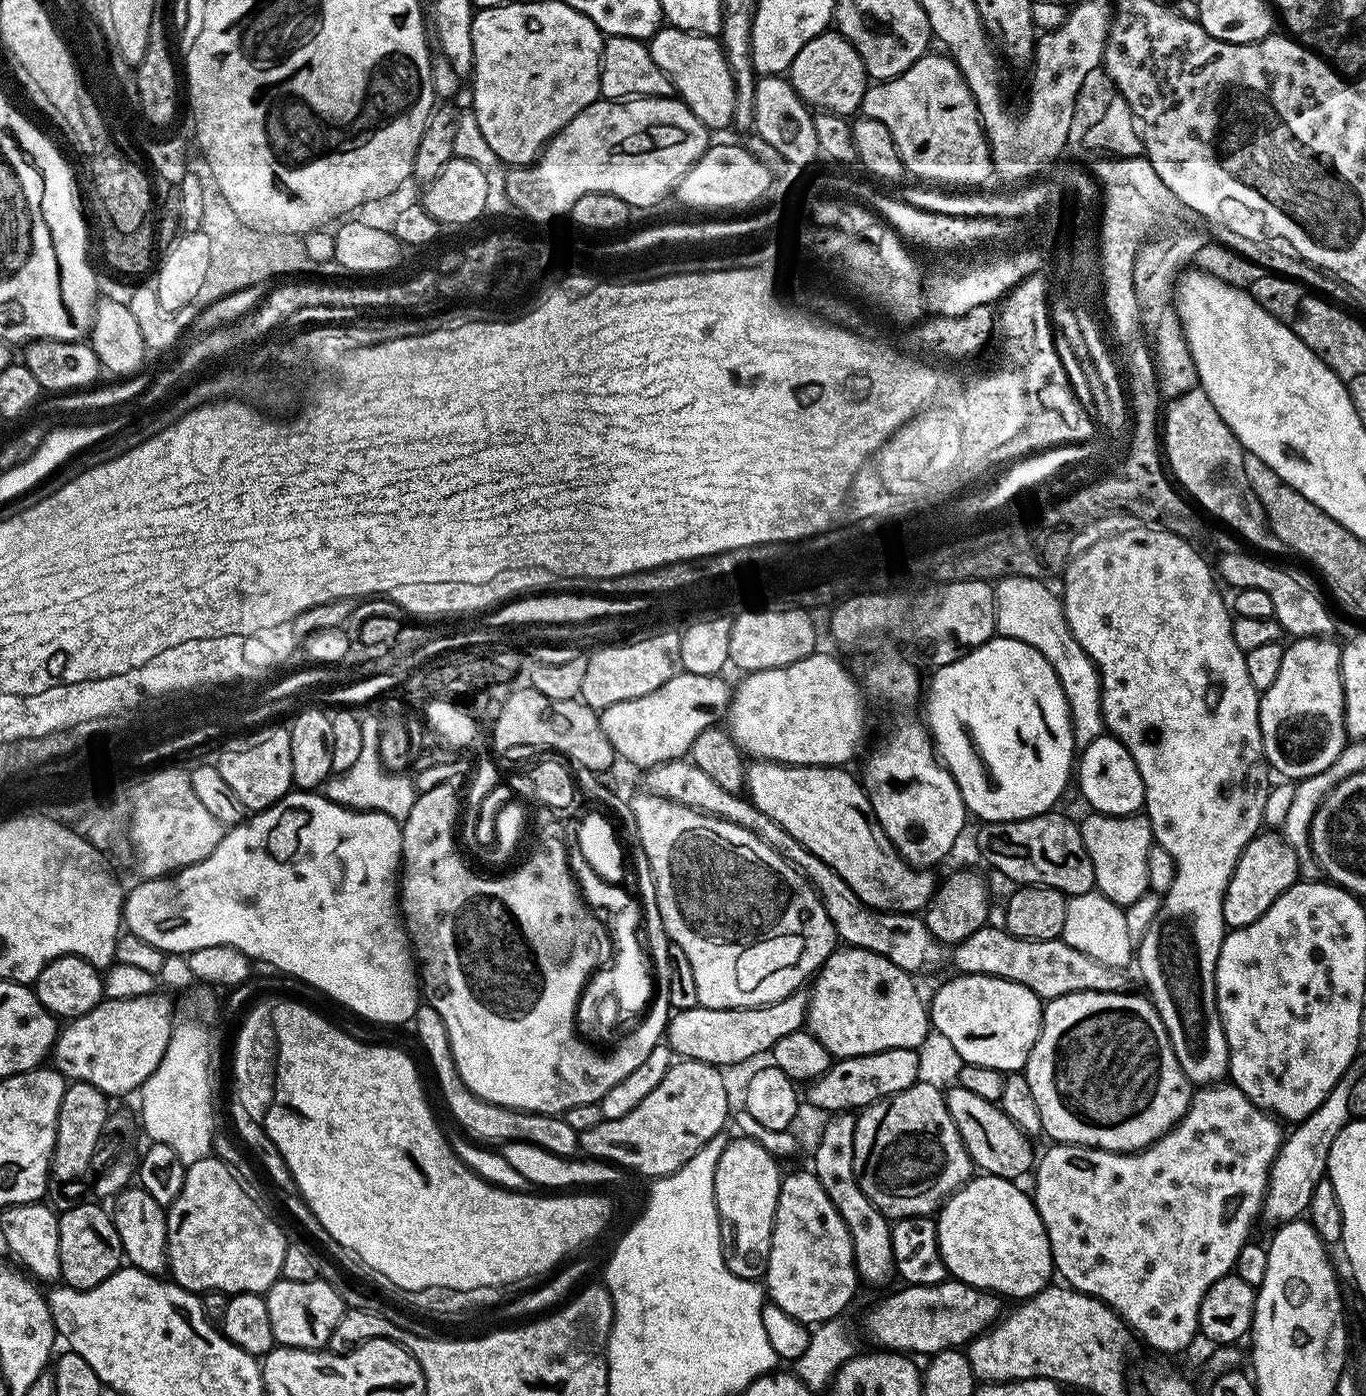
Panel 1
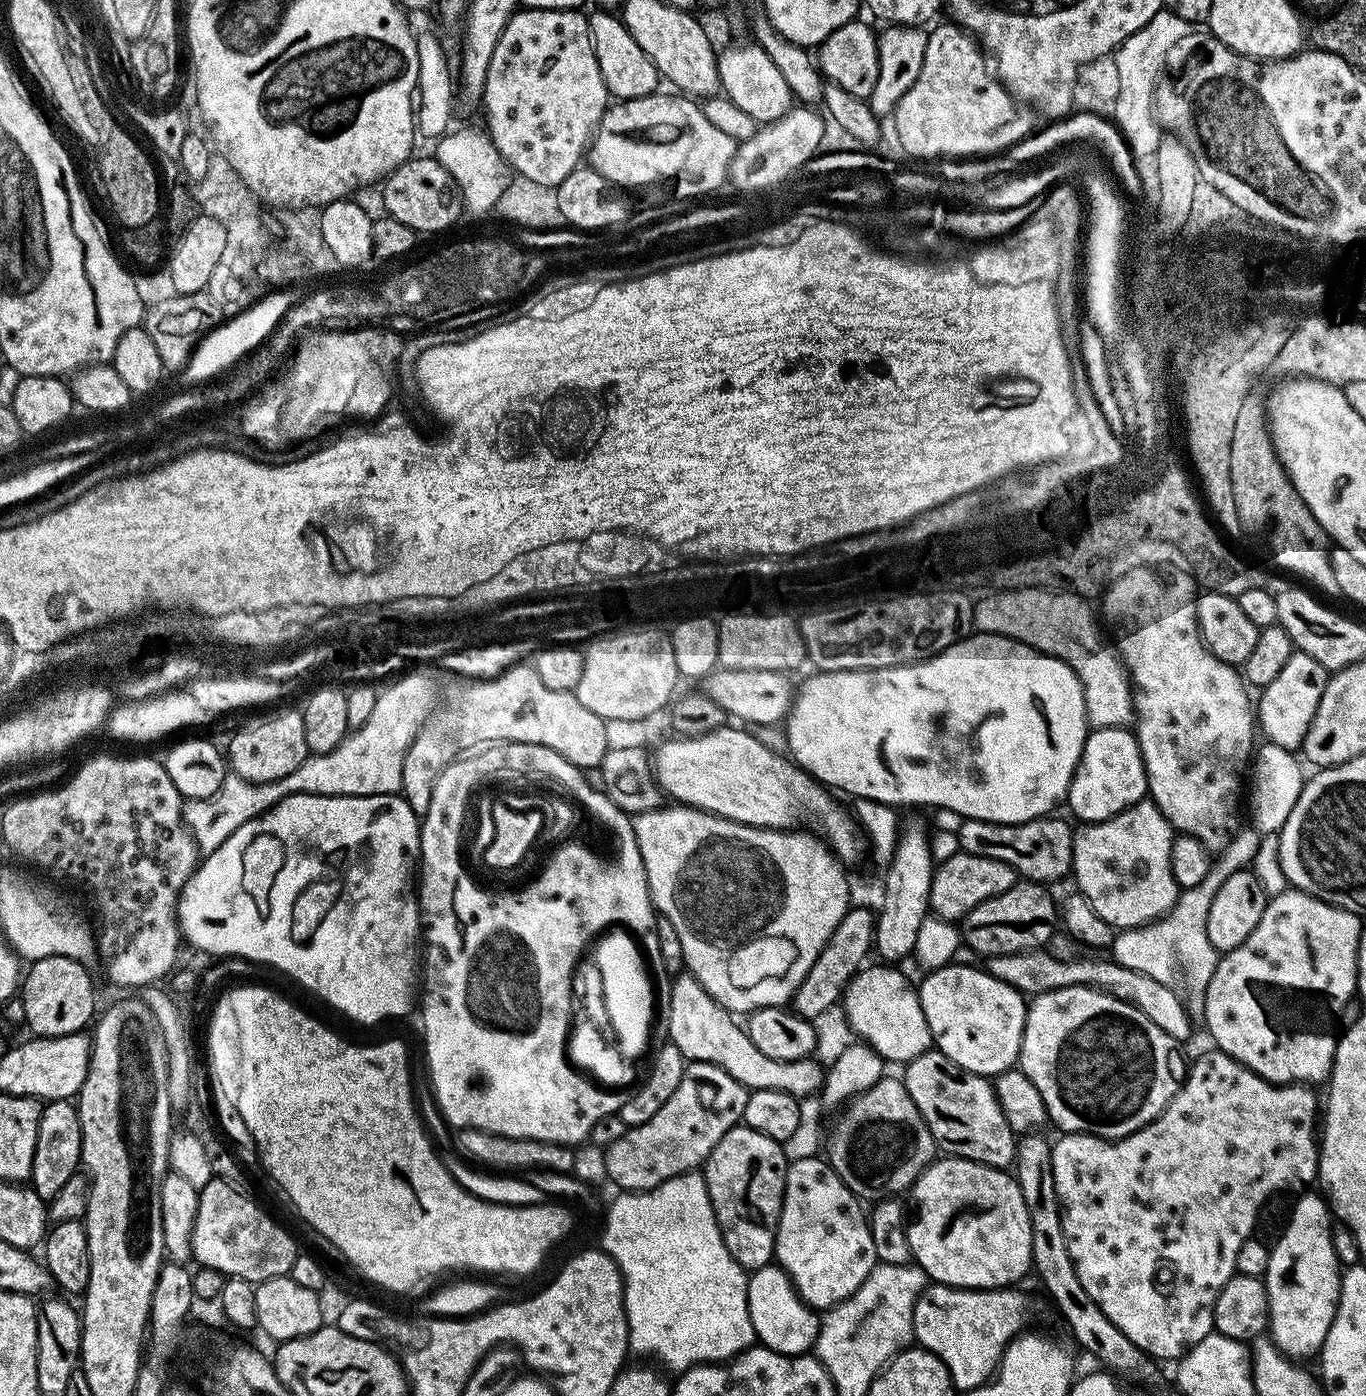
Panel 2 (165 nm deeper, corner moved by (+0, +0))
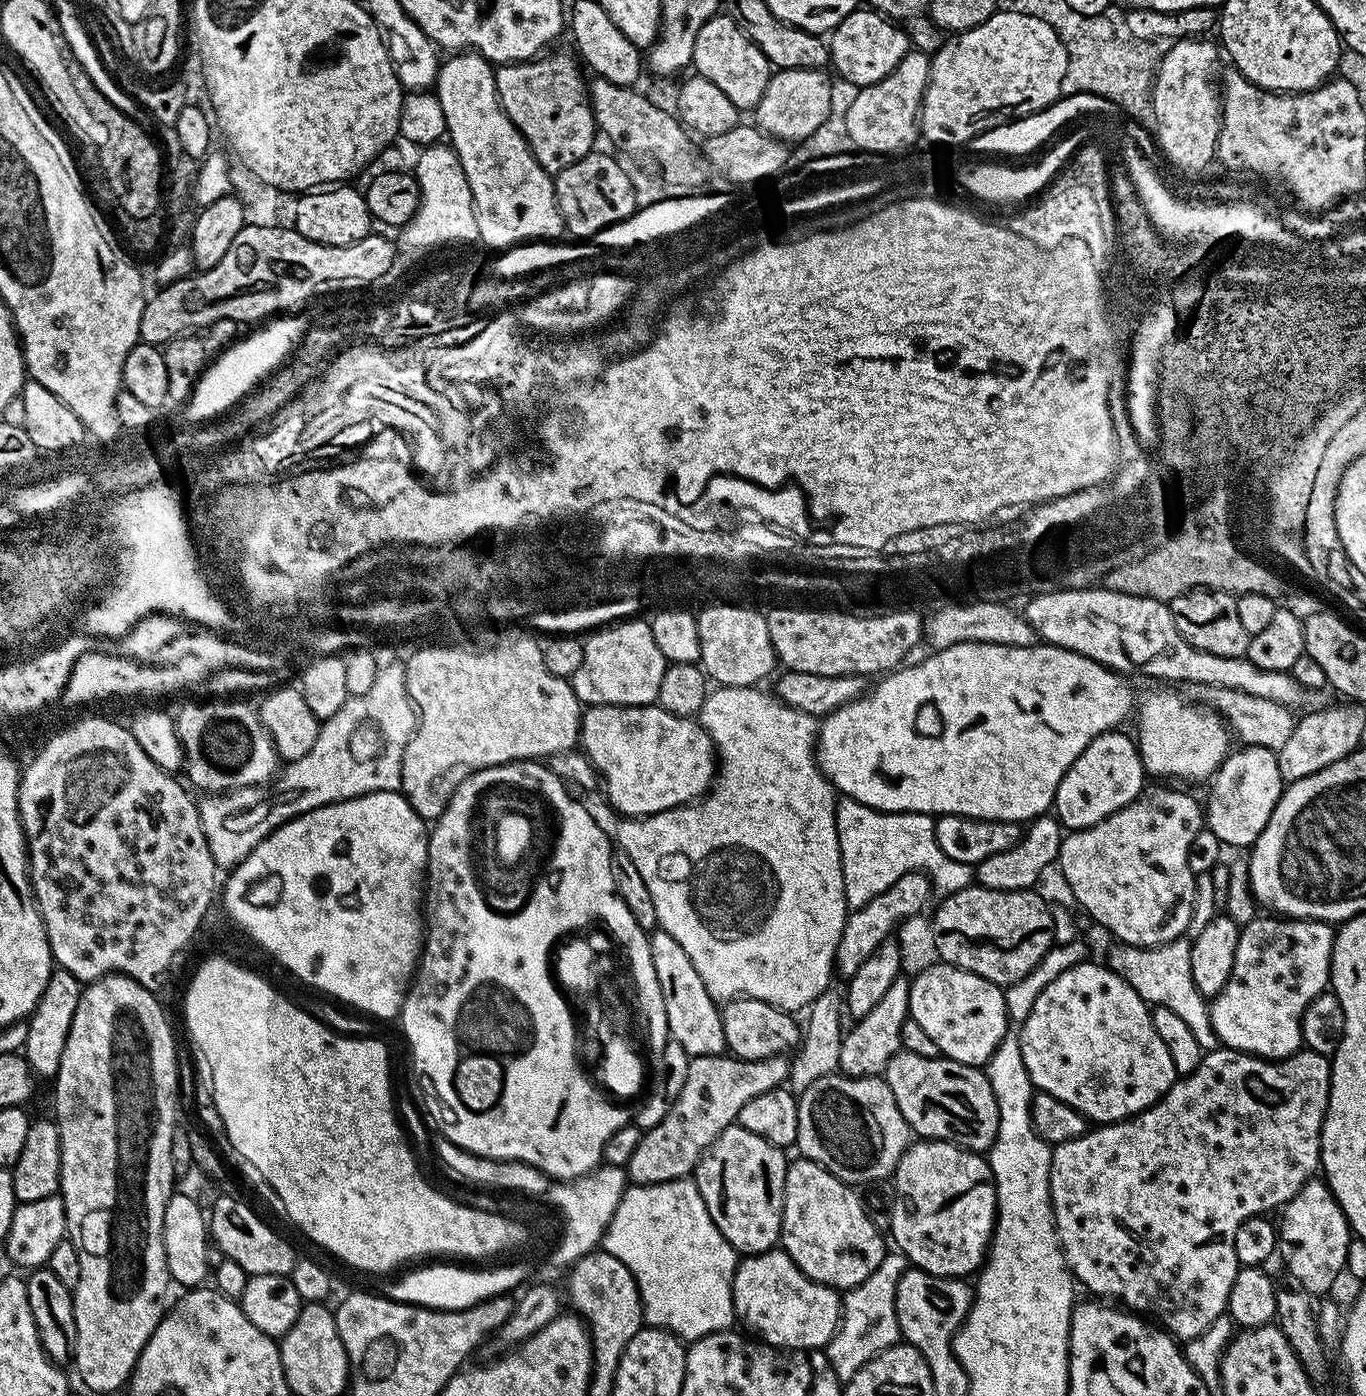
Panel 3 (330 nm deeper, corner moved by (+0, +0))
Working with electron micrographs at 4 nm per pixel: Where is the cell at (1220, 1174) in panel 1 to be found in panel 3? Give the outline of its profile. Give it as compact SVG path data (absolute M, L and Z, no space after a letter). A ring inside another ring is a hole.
M1217 1046L1205 1051L1200 1057L1200 1065L1190 1075L1177 1079L1171 1090L1157 1104L1151 1104L1145 1112L1115 1124L1093 1127L1083 1136L1055 1145L1052 1148L1048 1189L1052 1195L1052 1218L1056 1221L1056 1236L1064 1249L1068 1271L1094 1295L1109 1296L1112 1299L1109 1301L1133 1313L1157 1316L1161 1320L1157 1321L1177 1341L1187 1342L1202 1335L1228 1307L1230 1286L1234 1286L1238 1271L1234 1254L1234 1234L1238 1234L1238 1226L1242 1226L1246 1218L1263 1216L1271 1213L1271 1208L1279 1209L1287 1205L1289 1200L1300 1193L1302 1186L1317 1175L1320 1168L1320 1131L1324 1125L1324 1115L1328 1113L1331 1085L1332 1065L1323 1052L1301 1050L1276 1063L1258 1056L1249 1056L1247 1052L1235 1052L1232 1048Z

